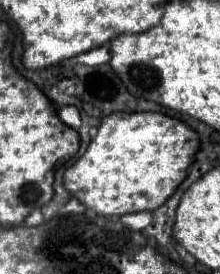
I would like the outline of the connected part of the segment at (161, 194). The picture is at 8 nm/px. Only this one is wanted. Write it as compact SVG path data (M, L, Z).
M115 112L101 120L87 152L65 172L65 188L89 210L101 216L123 216L131 212L157 210L187 178L187 170L199 152L199 136L183 120L161 112Z

